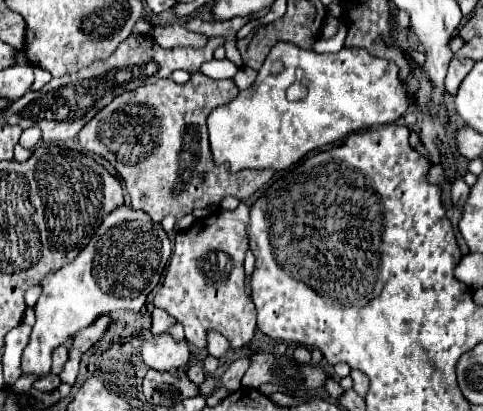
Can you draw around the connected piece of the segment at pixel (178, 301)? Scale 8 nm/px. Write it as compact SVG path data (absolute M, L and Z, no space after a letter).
M239 203L239 207L233 211L219 209L203 219L197 219L189 229L179 231L163 285L157 289L153 297L153 305L175 317L185 327L185 339L199 349L207 347L207 341L203 341L203 333L207 331L217 331L223 337L227 337L231 349L241 349L253 339L257 315L253 313L251 297L245 293L245 273L243 273L243 257L249 245L245 233L249 221L247 217L249 217L249 207Z

